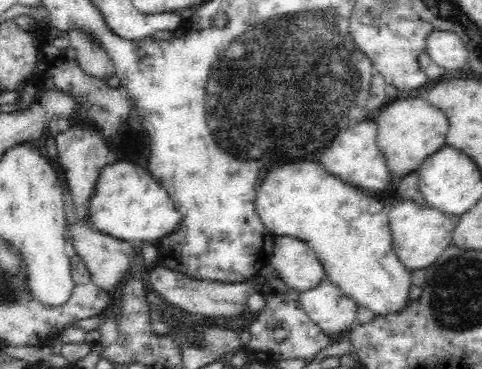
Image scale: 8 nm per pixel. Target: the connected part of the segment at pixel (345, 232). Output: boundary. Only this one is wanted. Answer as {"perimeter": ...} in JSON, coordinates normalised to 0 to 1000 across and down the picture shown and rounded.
{"perimeter":[[[637,434],[637,439],[591,444],[591,450],[566,455],[566,461],[537,493],[529,526],[529,572],[533,572],[533,583],[537,583],[537,593],[541,593],[541,602],[550,610],[552,623],[573,640],[602,640],[635,656],[654,680],[662,710],[672,721],[678,756],[687,762],[693,775],[699,775],[712,797],[728,805],[745,829],[757,829],[757,835],[776,846],[778,854],[790,856],[797,851],[822,848],[844,829],[844,821],[851,816],[851,780],[853,772],[857,772],[853,734],[842,729],[840,721],[828,710],[828,696],[817,686],[815,631],[811,631],[803,569],[799,569],[795,547],[786,547],[786,542],[778,542],[778,537],[753,526],[747,509],[732,507],[707,491],[703,480],[678,466],[666,444],[641,439],[641,434]]]}

